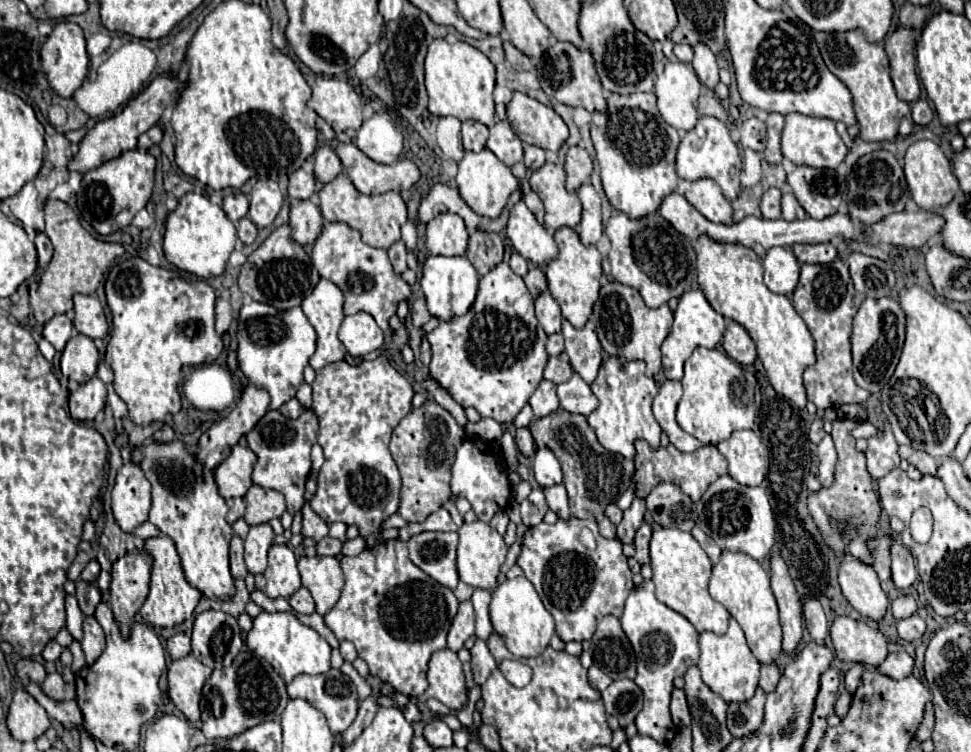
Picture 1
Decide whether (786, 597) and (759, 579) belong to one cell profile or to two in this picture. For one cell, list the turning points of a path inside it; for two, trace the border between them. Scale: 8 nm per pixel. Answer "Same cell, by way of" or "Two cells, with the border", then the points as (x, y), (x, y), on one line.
Two cells, with the border (768, 570), (770, 573), (771, 590), (773, 591), (773, 594), (775, 595), (778, 604), (780, 625), (782, 626), (782, 650)

